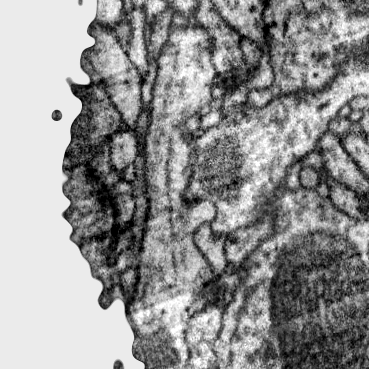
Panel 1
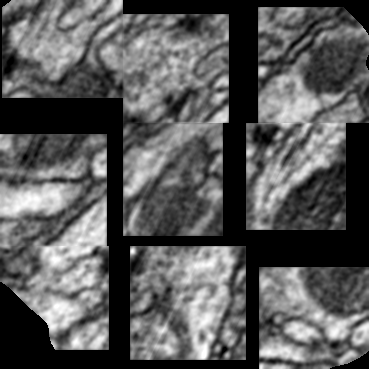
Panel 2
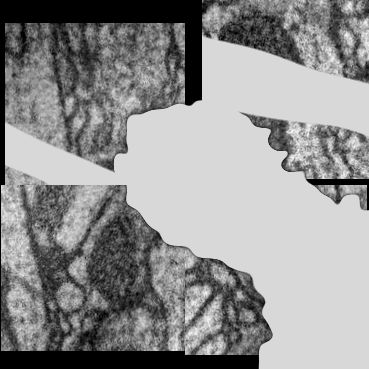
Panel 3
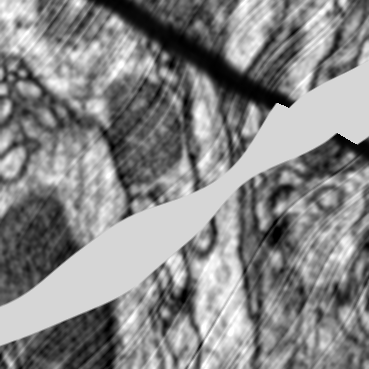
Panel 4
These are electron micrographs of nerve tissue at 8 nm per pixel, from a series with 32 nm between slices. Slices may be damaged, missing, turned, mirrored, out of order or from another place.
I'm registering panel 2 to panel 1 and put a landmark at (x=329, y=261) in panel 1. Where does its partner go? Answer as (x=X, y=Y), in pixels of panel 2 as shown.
(x=340, y=285)

